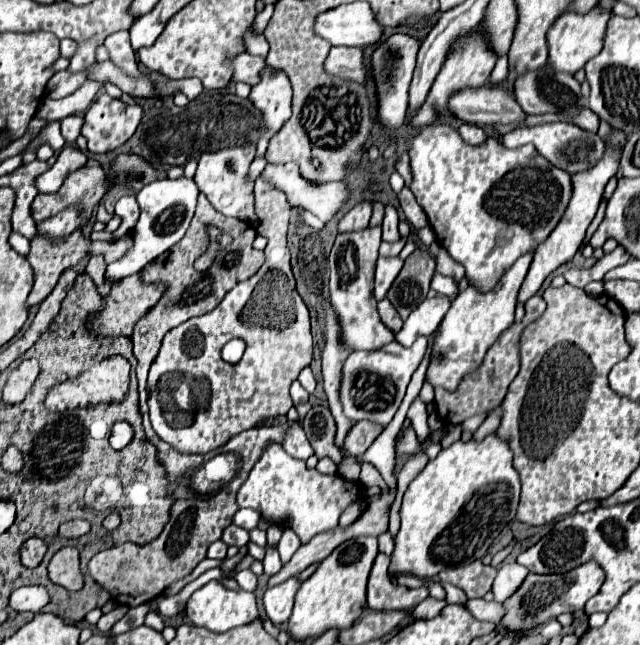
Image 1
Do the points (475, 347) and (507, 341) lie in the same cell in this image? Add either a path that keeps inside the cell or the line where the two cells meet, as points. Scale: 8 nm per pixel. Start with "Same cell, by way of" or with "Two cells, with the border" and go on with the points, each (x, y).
Two cells, with the border (434, 387), (442, 387), (449, 391), (456, 390), (464, 376), (475, 372), (483, 364), (488, 348), (515, 321)

